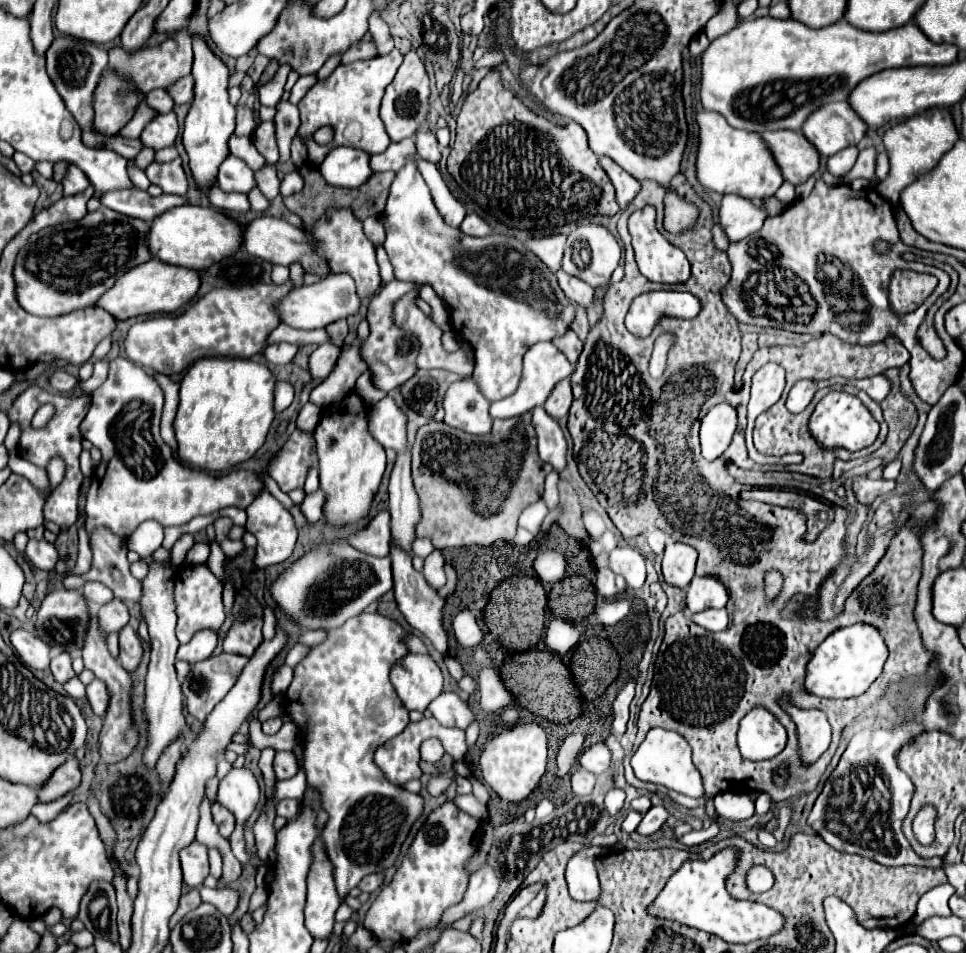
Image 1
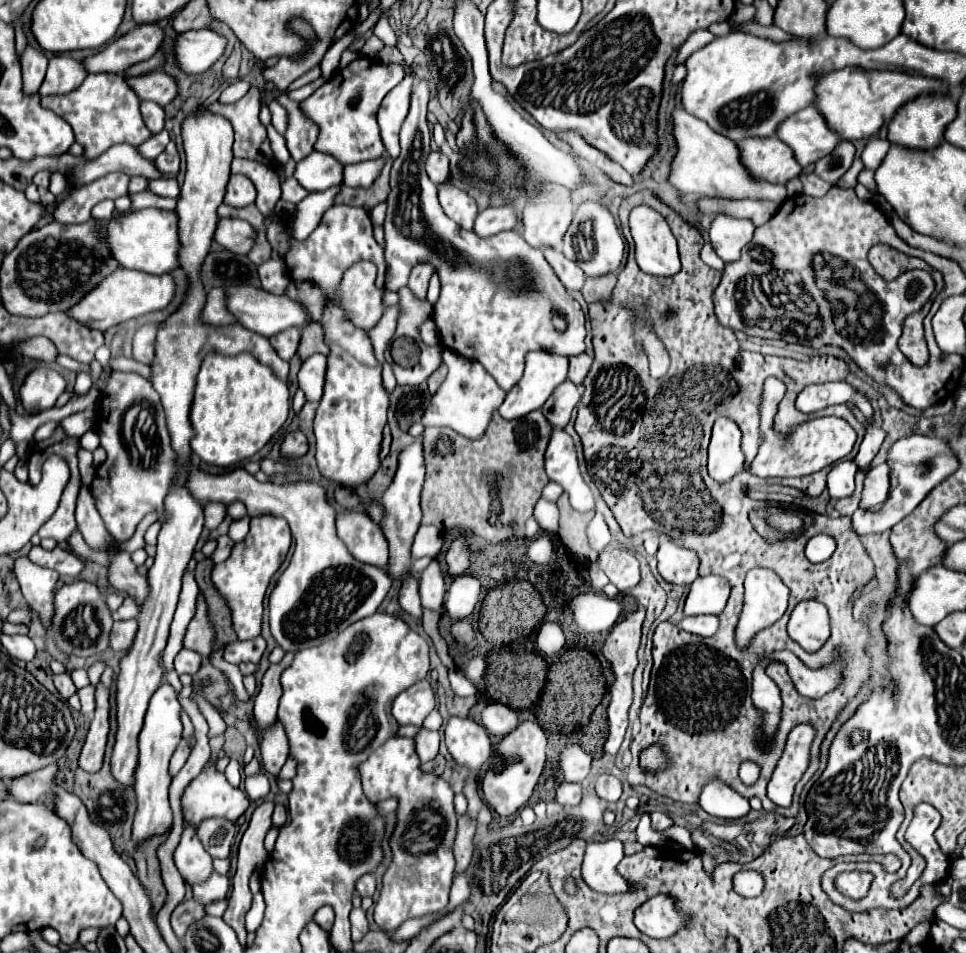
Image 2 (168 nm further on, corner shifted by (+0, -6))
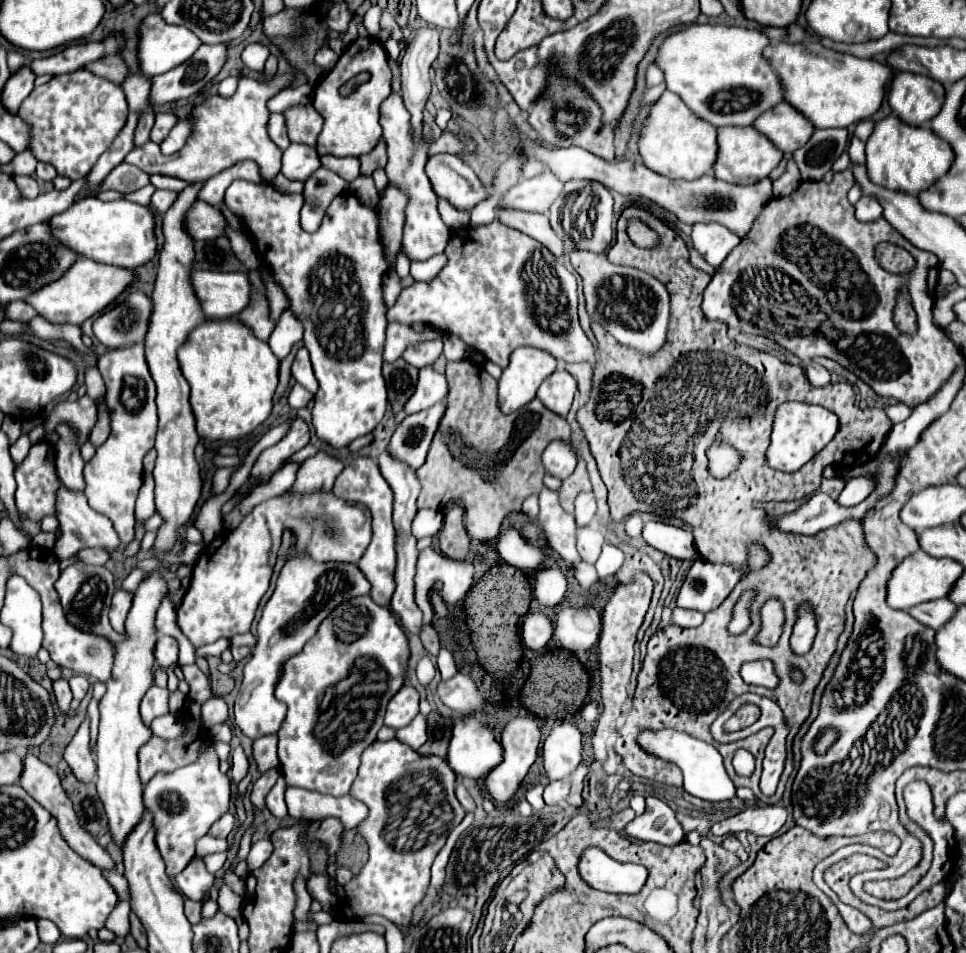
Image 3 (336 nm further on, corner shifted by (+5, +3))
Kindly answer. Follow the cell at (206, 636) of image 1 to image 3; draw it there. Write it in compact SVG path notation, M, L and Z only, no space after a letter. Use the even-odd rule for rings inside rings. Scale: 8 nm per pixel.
M162 635L154 647L154 659L160 667L168 667L178 661L178 643L174 637Z

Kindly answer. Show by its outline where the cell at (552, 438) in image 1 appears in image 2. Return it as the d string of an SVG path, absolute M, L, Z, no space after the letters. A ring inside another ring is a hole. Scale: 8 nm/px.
M559 428L551 430L551 438L545 450L545 470L549 480L563 486L575 510L589 512L595 508L593 494L589 486L583 482L577 466L575 444L565 430L559 430Z

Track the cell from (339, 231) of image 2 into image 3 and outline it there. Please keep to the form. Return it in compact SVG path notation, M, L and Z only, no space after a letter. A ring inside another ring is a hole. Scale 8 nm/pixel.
M234 181L226 189L224 203L244 223L244 229L250 231L262 261L266 261L274 281L282 285L282 291L288 297L288 309L302 323L302 341L310 353L314 375L320 383L312 409L316 435L336 449L346 447L356 437L370 433L380 423L388 405L386 383L382 377L382 349L388 325L388 307L382 299L382 279L388 271L388 259L380 239L378 211L360 203L354 193L344 191L330 203L320 229L316 233L306 233L300 224L300 210L304 204L300 193L278 193L270 183Z

